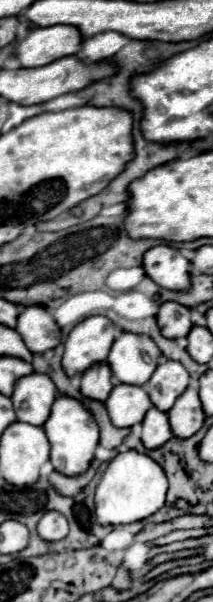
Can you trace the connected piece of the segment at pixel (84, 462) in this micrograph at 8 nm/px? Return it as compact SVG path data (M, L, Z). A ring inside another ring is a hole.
M56 397L56 405L52 405L52 413L48 421L42 425L48 441L52 445L50 461L56 471L64 475L78 475L88 469L88 463L94 457L94 449L98 445L98 425L92 413L80 405L80 401L72 401L72 397Z

